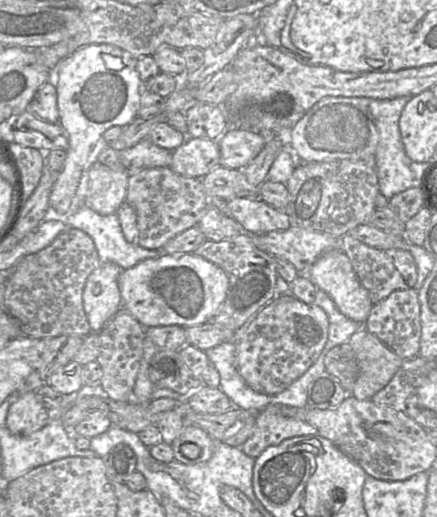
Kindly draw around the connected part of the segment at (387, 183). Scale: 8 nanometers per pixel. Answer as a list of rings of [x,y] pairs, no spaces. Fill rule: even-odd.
[[[328,96],[313,105],[289,131],[289,147],[283,147],[275,158],[267,174],[267,180],[285,184],[300,163],[331,162],[336,160],[362,160],[374,167],[379,184],[379,192],[390,200],[394,195],[409,188],[418,187],[420,180],[414,178],[410,170],[411,160],[402,143],[399,120],[410,97],[388,100],[368,97]]]

